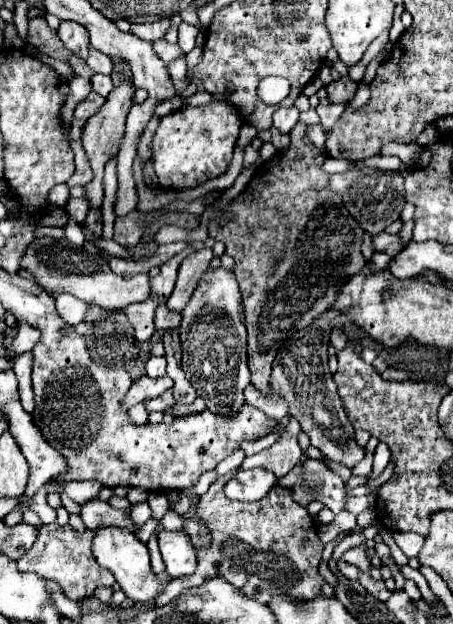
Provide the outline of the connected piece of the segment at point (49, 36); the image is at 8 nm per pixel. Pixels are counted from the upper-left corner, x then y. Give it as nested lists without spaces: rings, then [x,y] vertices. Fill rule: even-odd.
[[[34,17],[28,23],[28,41],[32,47],[36,47],[40,53],[58,59],[58,61],[66,61],[66,47],[62,45],[60,37],[56,35],[54,29],[48,27],[44,17]]]

